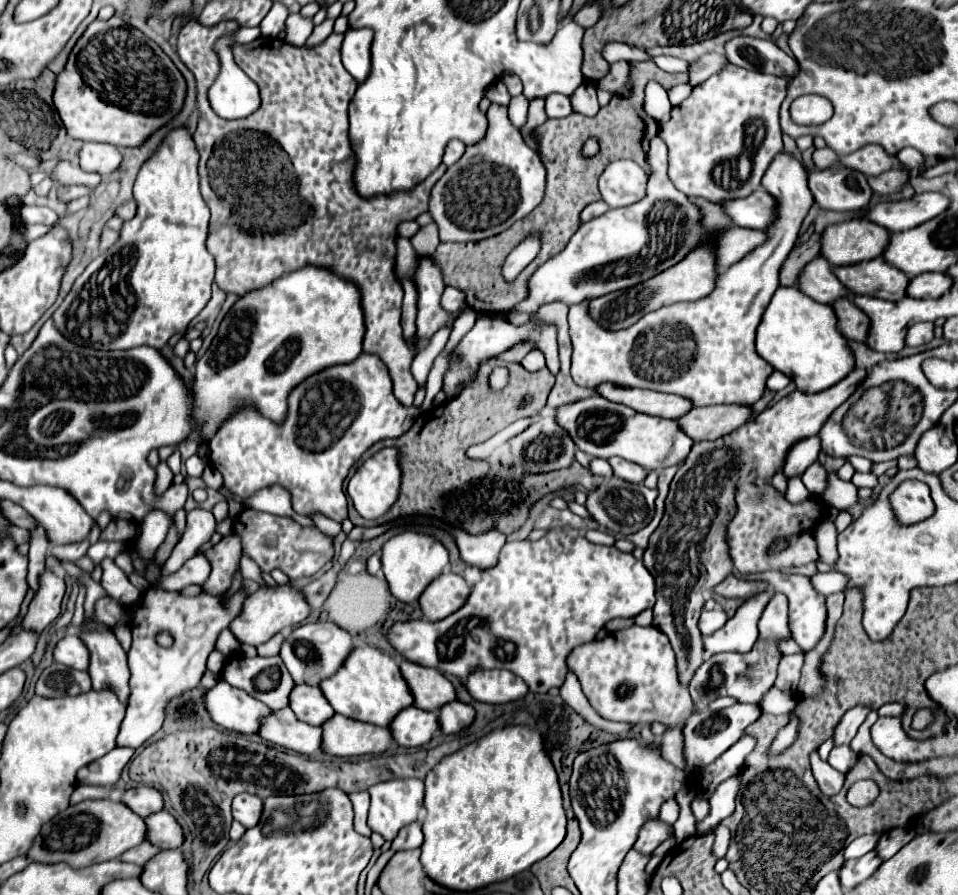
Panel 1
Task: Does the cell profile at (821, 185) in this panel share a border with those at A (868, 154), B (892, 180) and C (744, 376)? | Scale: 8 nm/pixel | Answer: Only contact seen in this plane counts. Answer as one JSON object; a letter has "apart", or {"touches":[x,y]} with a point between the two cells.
{"A":{"touches":[853,169]},"B":{"touches":[869,185]},"C":{"touches":[809,187]}}

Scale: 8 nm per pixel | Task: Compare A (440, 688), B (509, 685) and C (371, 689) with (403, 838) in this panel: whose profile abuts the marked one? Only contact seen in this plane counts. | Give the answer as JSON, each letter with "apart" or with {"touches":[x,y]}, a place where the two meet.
{"A":"apart","B":"apart","C":"apart"}

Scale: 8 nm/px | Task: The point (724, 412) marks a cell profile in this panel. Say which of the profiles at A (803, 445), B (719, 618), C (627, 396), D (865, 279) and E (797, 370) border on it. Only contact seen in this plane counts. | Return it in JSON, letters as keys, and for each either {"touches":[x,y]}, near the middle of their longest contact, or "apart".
{"A":"apart","B":"apart","C":{"touches":[683,414]},"D":"apart","E":"apart"}

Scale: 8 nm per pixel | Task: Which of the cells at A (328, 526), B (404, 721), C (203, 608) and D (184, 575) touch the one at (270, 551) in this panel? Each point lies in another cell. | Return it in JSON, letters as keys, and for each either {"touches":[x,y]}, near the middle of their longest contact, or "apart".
{"A":{"touches":[323,531]},"B":"apart","C":"apart","D":"apart"}

